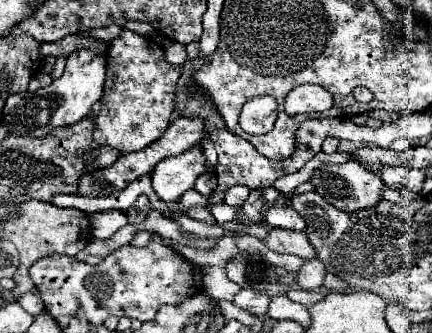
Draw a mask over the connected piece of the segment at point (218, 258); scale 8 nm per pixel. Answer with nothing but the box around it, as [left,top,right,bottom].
[171,236,239,268]

